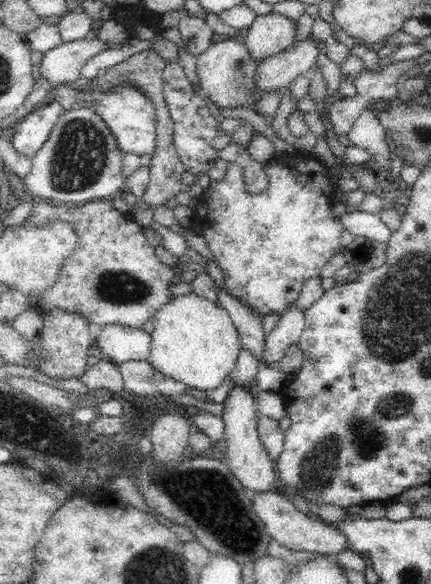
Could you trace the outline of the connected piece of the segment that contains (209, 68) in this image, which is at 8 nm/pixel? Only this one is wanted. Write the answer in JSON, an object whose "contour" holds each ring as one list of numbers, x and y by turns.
{"contour":[[225,37,222,42,210,45,206,52,197,56,196,72,200,88,196,90,208,97,219,108,232,109,242,106,253,107,256,102,262,100,268,93,280,93,281,97,287,89,274,88,274,90,261,90,257,86,255,79,256,69,264,58,252,58,247,46,242,42,240,37]]}

